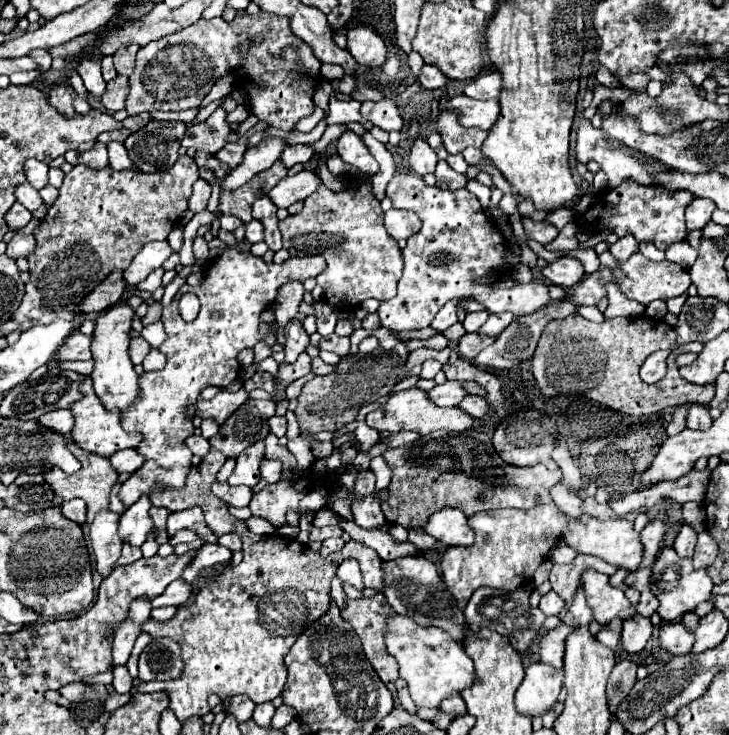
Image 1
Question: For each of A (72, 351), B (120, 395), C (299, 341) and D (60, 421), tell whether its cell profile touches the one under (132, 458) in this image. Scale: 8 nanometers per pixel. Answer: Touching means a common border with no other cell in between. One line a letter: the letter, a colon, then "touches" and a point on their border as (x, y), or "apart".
A: apart
B: apart
C: apart
D: apart

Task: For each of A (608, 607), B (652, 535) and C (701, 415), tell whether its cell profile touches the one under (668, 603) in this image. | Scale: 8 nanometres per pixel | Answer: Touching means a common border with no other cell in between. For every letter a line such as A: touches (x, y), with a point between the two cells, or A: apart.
A: apart
B: touches (656, 556)
C: apart

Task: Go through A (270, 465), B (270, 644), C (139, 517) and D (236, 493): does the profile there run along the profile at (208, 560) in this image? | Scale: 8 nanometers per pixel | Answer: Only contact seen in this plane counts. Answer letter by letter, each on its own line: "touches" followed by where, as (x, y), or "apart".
A: apart
B: touches (208, 567)
C: apart
D: apart

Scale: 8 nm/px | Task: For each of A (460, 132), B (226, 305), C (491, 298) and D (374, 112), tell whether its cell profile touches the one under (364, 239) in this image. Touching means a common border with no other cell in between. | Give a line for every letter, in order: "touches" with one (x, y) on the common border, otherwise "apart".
A: apart
B: touches (314, 254)
C: touches (400, 278)
D: apart

